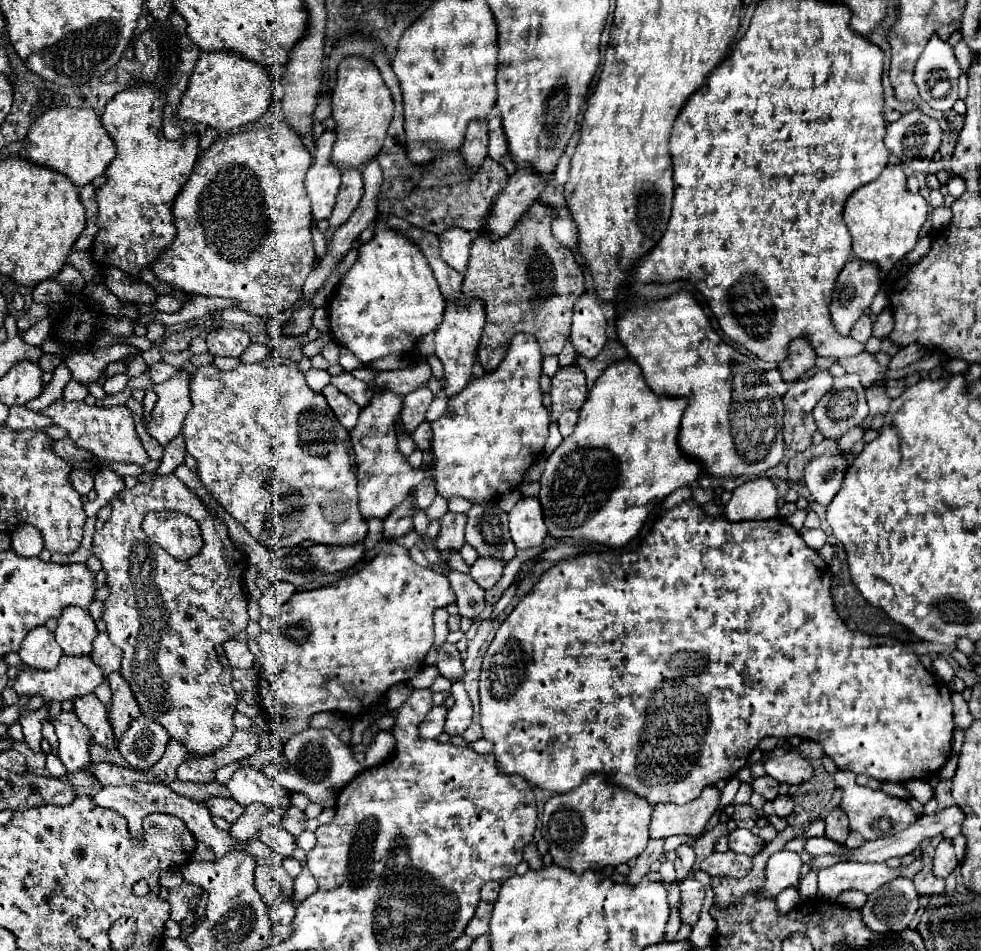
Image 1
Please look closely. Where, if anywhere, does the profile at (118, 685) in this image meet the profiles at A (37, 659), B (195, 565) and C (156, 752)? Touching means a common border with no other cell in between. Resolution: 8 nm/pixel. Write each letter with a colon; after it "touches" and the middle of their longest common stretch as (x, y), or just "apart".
A: apart
B: touches (131, 692)
C: touches (127, 729)

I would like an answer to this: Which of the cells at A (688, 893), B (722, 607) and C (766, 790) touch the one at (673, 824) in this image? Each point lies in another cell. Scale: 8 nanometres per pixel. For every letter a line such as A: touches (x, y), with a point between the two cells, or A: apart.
A: apart
B: touches (686, 802)
C: apart

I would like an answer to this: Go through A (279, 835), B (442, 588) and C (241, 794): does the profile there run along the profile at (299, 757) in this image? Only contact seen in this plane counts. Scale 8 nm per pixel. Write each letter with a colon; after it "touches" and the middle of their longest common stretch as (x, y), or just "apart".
A: apart
B: touches (295, 735)
C: touches (281, 784)

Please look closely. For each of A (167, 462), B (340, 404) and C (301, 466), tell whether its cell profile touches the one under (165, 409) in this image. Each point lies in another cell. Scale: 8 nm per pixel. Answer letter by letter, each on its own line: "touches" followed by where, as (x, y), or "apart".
A: touches (172, 438)
B: apart
C: touches (191, 405)

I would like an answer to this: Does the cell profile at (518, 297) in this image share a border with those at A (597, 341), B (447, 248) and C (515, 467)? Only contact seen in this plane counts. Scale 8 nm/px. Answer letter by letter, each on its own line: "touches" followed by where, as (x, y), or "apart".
A: touches (573, 312)
B: touches (469, 253)
C: touches (509, 345)

